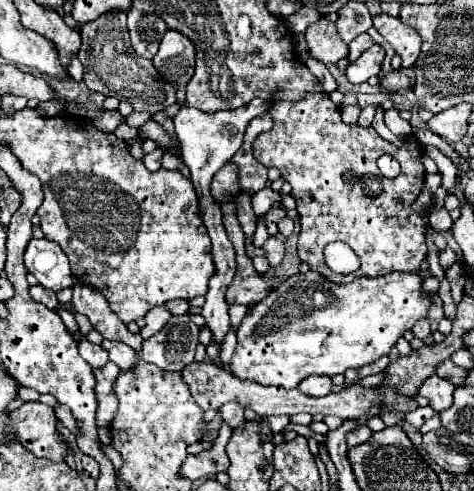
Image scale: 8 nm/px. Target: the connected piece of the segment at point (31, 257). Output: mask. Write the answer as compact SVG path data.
M30 239L24 253L24 265L42 287L52 291L74 285L74 275L70 273L66 253L50 239Z

